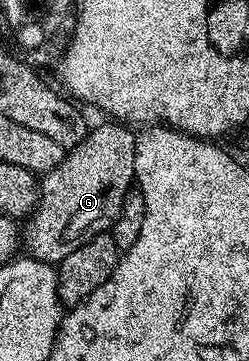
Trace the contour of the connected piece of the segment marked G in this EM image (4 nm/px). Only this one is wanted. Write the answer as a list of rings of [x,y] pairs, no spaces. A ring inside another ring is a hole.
[[[107,120],[104,126],[90,131],[83,142],[66,151],[65,157],[53,169],[46,171],[39,182],[39,202],[26,219],[27,231],[23,234],[23,242],[27,245],[26,253],[30,257],[58,264],[69,256],[69,252],[77,252],[81,244],[93,240],[98,234],[110,231],[119,219],[121,208],[127,195],[132,193],[135,182],[135,140],[126,125],[115,120]]]

